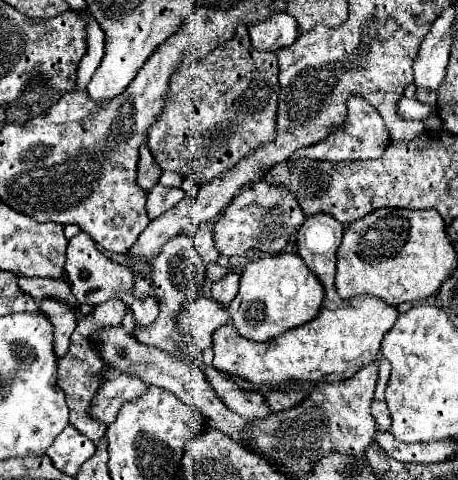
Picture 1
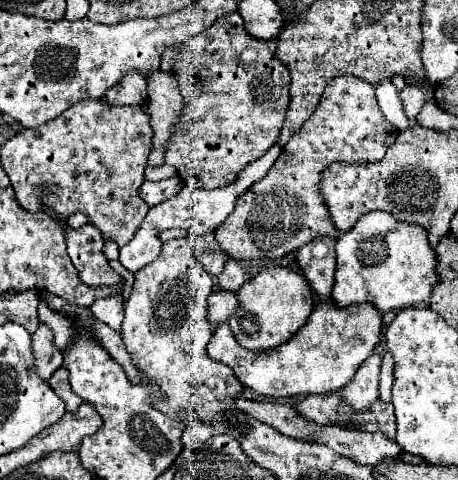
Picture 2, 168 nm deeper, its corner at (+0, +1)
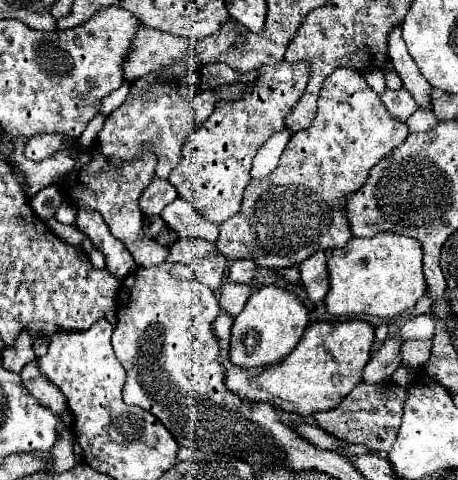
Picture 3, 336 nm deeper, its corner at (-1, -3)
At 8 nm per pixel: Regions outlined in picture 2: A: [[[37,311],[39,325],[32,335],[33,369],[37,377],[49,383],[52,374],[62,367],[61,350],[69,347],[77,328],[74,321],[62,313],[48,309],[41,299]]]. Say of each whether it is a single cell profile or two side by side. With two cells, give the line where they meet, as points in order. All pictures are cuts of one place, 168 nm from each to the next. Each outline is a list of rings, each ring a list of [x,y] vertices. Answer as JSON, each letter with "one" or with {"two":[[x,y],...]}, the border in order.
{"A":{"two":[[39,323],[44,323],[49,328],[52,335],[51,343],[60,350]]}}

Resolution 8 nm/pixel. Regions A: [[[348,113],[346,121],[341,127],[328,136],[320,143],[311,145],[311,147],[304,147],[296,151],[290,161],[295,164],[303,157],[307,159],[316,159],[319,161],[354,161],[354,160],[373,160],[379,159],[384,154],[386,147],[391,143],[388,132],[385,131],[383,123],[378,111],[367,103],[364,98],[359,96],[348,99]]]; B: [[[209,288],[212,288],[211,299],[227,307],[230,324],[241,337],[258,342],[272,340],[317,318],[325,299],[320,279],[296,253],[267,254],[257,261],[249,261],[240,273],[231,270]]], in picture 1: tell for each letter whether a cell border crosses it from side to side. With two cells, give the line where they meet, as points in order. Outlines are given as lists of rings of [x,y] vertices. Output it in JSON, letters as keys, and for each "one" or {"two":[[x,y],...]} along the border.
{"A":"one","B":{"two":[[239,273],[237,291],[227,308]]}}

